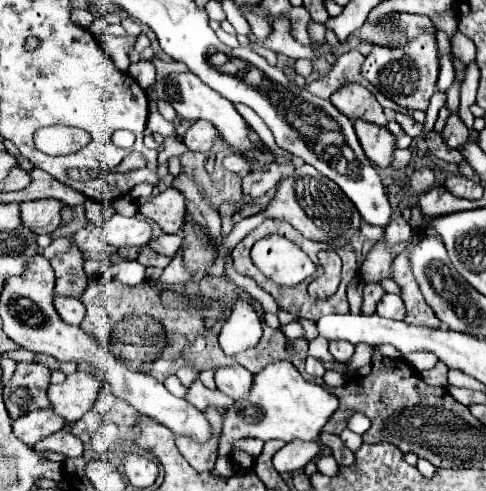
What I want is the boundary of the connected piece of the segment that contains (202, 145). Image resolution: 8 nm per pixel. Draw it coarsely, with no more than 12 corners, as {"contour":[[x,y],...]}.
{"contour":[[196,121],[182,137],[190,151],[206,153],[216,139],[208,121]]}

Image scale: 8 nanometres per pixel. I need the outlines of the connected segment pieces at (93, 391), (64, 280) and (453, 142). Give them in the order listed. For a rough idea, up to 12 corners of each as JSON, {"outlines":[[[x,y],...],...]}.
{"outlines":[[[72,373],[50,385],[56,415],[76,423],[98,399],[94,375]],[[76,245],[50,259],[54,295],[80,297],[88,285]],[[450,115],[442,135],[450,149],[466,141],[468,129],[458,115]]]}

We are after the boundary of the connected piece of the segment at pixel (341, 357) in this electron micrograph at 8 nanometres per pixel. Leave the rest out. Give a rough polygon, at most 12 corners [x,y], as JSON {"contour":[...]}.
{"contour":[[332,341],[330,353],[336,361],[346,363],[354,355],[354,345]]}

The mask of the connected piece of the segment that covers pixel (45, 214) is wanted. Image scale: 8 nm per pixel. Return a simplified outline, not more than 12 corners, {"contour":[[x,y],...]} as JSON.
{"contour":[[60,201],[20,205],[22,225],[36,235],[60,225]]}

